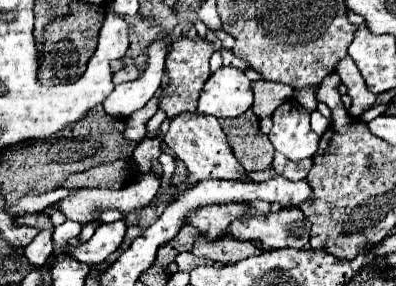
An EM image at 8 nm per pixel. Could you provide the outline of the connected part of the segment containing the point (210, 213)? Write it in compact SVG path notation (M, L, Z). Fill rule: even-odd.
M214 204L214 206L202 206L190 212L184 220L184 224L194 226L202 234L208 234L208 238L220 238L226 234L232 220L240 218L240 214L246 214L244 204Z

